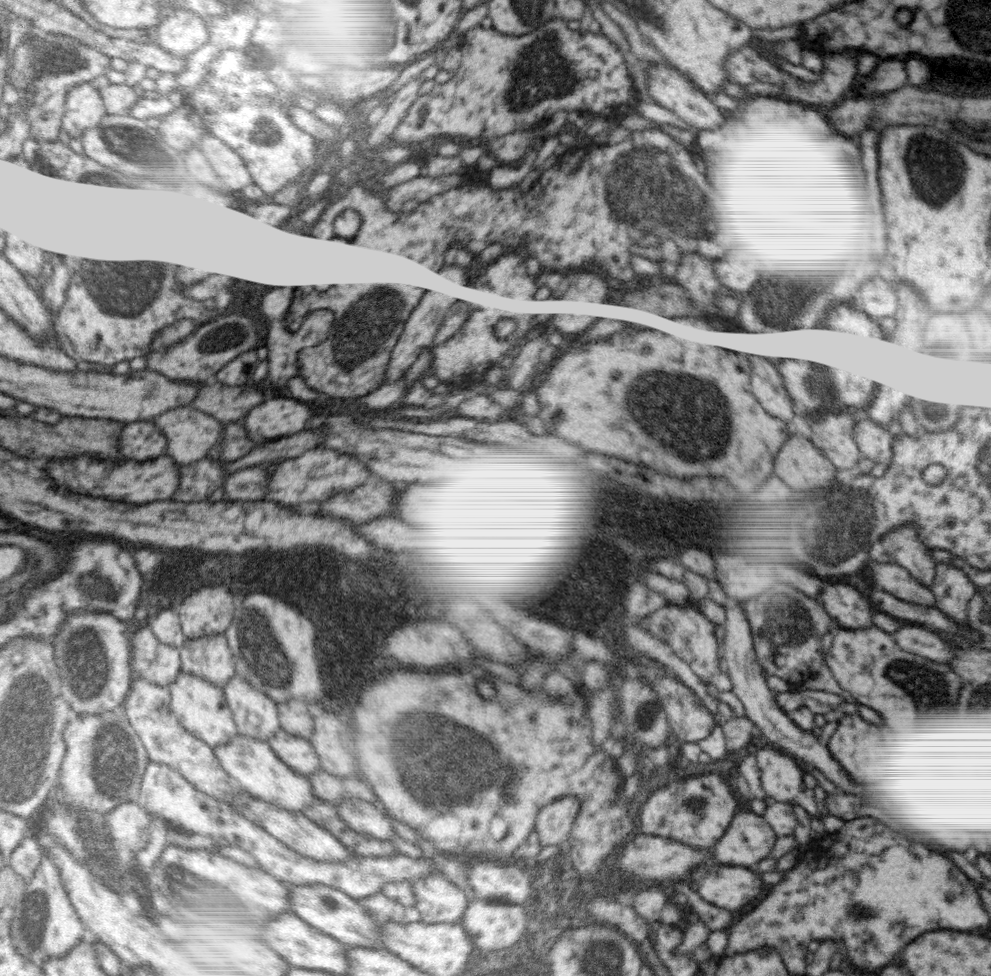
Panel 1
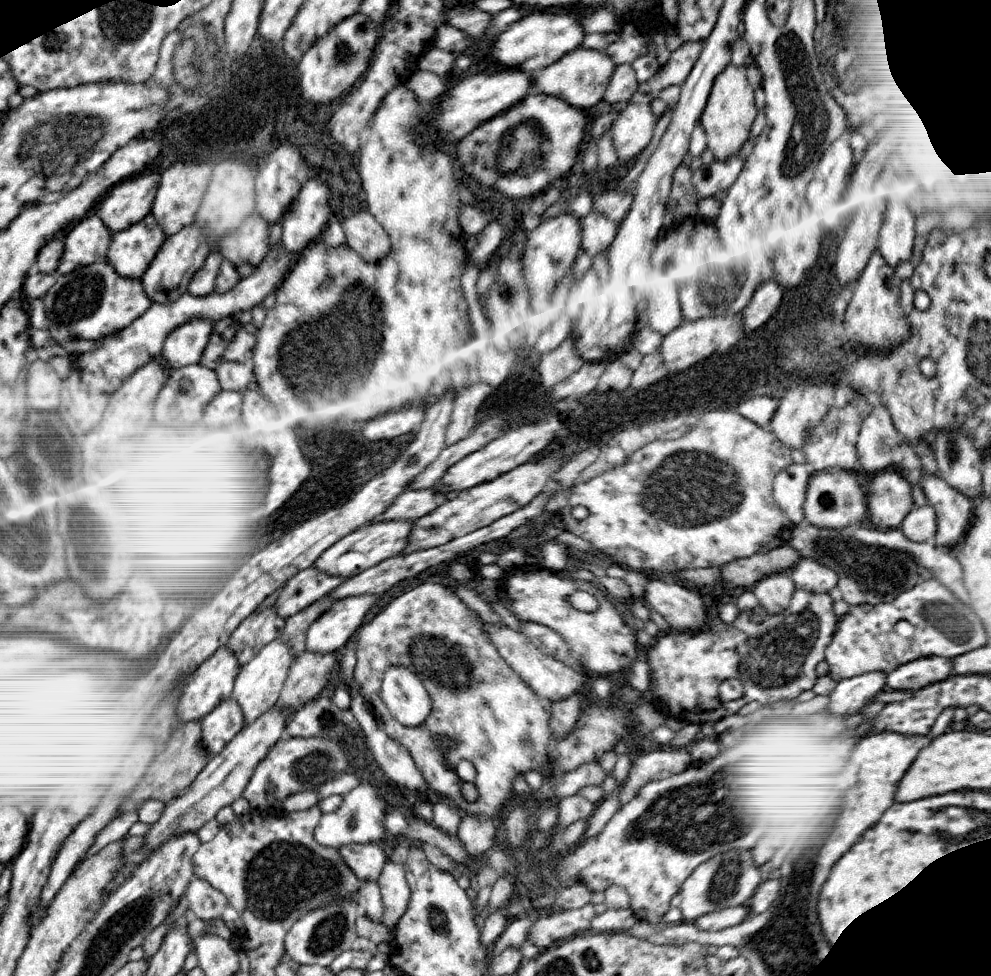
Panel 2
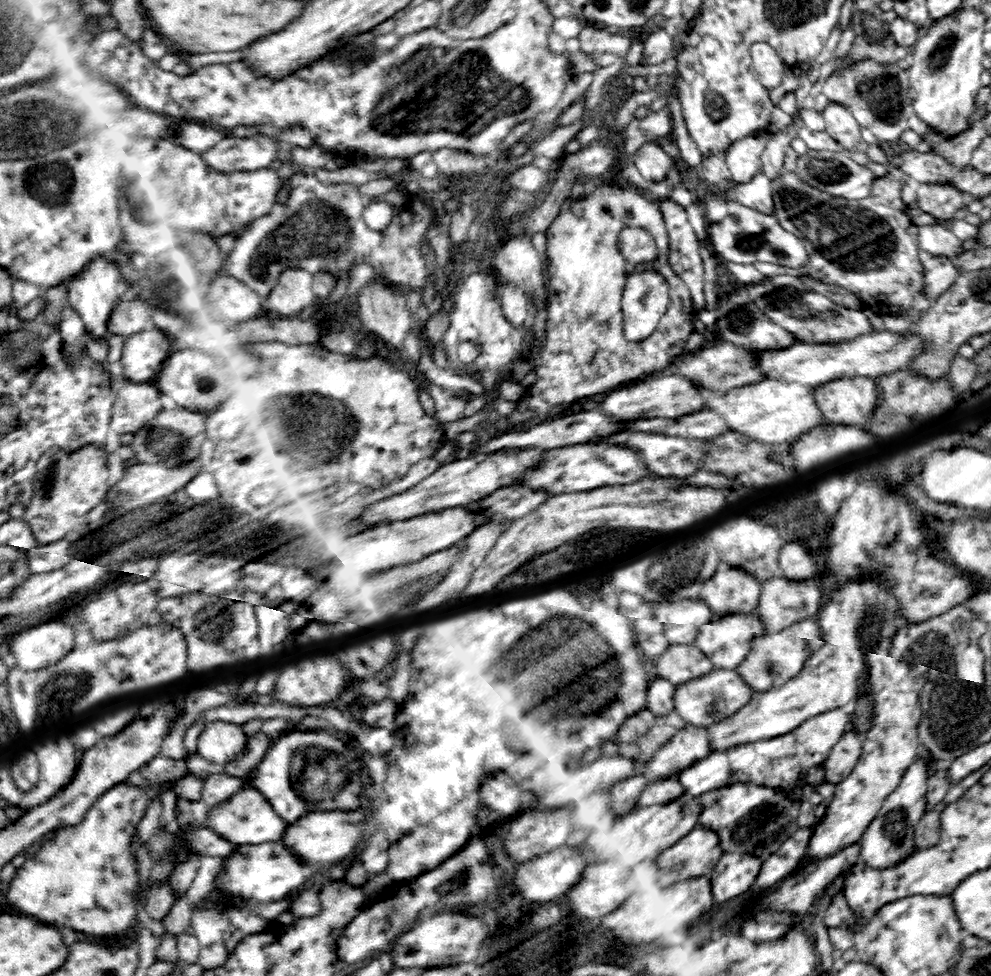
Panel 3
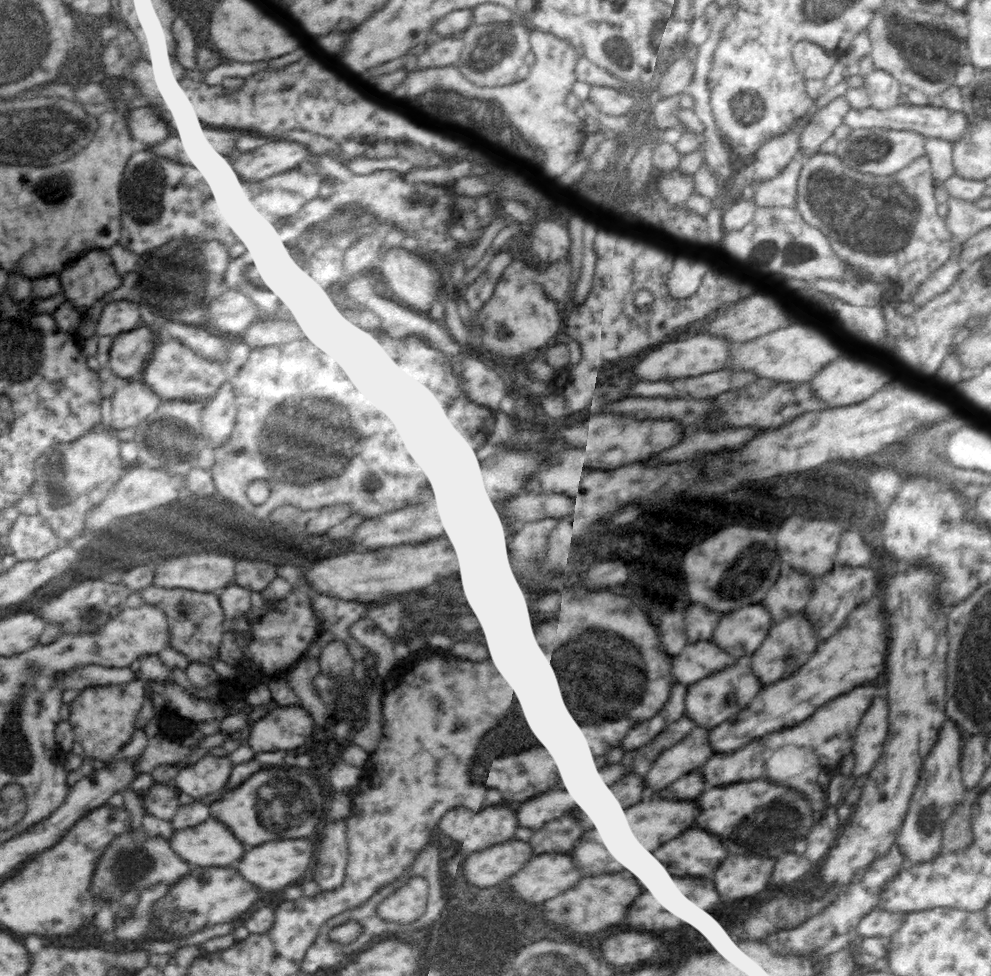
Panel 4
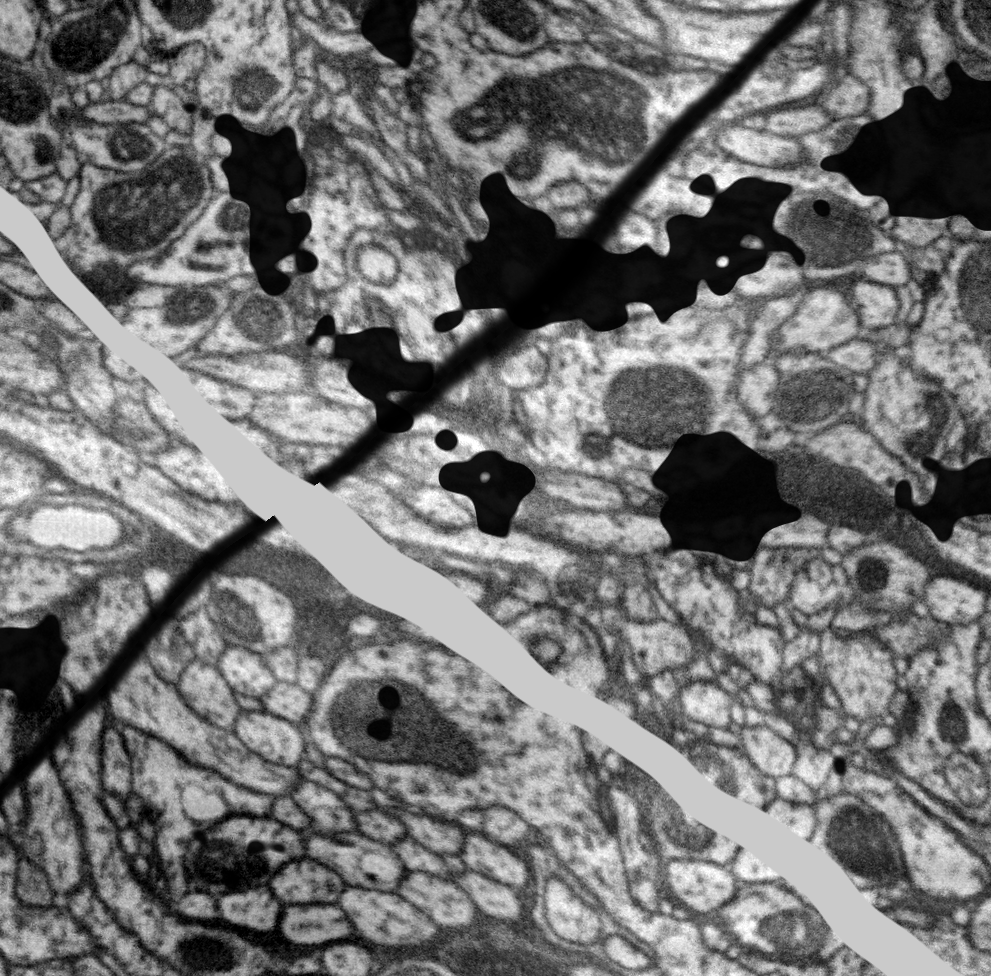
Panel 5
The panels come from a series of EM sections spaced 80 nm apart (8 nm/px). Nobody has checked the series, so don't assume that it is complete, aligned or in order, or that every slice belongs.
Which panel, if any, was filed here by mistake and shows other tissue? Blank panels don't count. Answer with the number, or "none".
none

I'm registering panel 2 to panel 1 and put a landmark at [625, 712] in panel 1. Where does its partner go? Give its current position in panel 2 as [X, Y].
[487, 306]

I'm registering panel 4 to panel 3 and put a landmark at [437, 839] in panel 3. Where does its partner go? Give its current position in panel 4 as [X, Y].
[394, 862]

